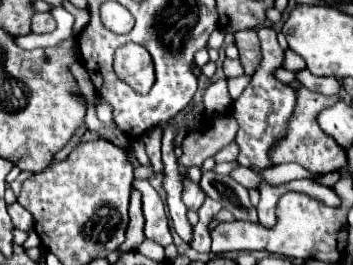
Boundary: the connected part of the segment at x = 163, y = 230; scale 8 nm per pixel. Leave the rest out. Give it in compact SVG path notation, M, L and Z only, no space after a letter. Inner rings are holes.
M138 178L134 180L134 188L142 194L142 210L146 218L146 226L144 226L146 238L158 242L160 246L172 244L164 202L160 200L158 192L148 184L148 180L138 180Z

